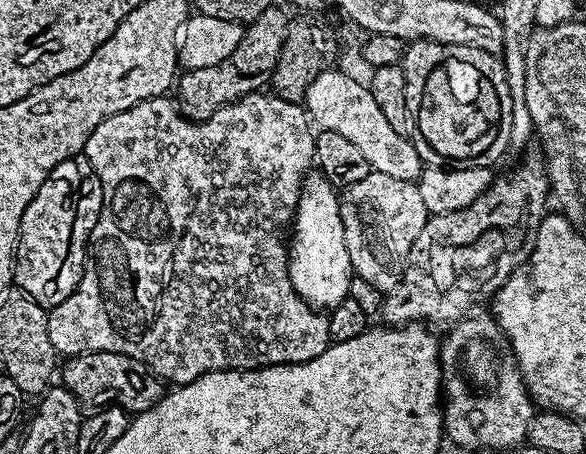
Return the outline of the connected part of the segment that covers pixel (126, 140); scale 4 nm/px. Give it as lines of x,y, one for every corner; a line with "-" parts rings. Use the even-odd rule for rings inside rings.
260,91
221,107
208,121
192,121
169,98
167,95
154,97
117,115
109,115
109,119
97,123
89,135
85,156
97,179
101,179
103,206
97,223
91,229
91,240
87,243
87,263
83,267
79,286
73,295
69,295
69,299
65,299
65,303
54,306
48,312
49,343
53,343
56,354
67,359
78,353
129,355
164,382
172,381
170,384
175,387
187,385
201,375
222,369
263,369
266,365
296,365
317,359
317,355
321,355
321,351
332,344
329,323
322,312
312,309
305,299
301,299
301,295
297,295
287,270
289,230
295,219
295,209
299,206
303,179
315,160
316,134
311,133
313,125
304,106

